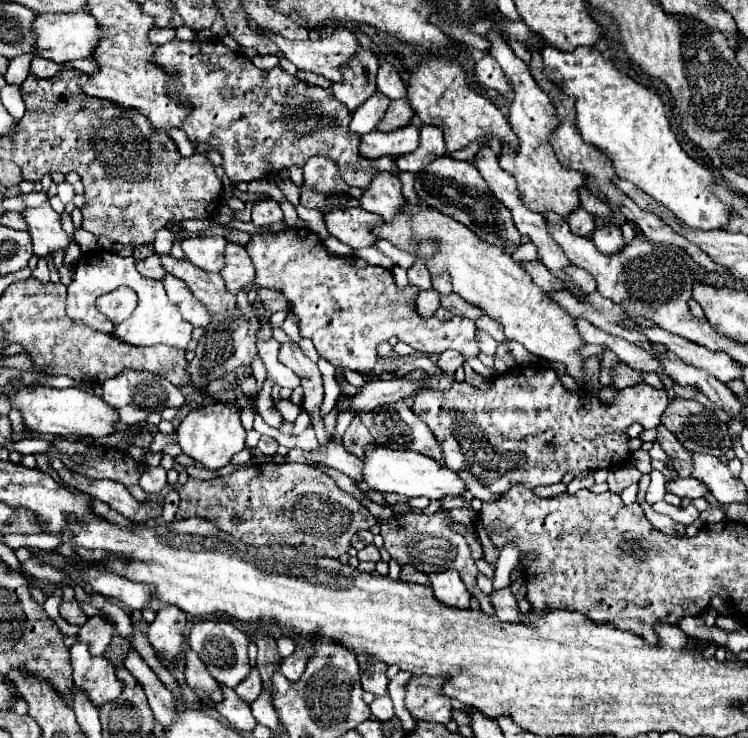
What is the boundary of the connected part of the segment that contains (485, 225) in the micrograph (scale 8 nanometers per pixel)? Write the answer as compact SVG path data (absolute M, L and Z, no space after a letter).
M448 156L436 158L436 162L432 162L424 172L416 174L414 188L426 200L428 206L462 222L476 236L504 248L506 254L512 254L520 246L520 232L512 222L512 214L508 214L508 208L498 202L498 198L488 190L488 184L472 162L452 160Z

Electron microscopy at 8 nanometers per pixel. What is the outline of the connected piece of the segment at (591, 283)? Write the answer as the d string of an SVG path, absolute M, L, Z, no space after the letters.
M568 266L568 276L584 290L584 294L592 294L596 290L596 280L592 274L588 274L584 268L578 266Z

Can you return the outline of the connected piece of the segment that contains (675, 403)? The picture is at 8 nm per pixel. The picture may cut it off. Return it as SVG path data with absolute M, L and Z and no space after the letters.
M674 398L666 412L662 414L662 424L682 442L682 446L690 452L702 452L702 454L712 454L712 456L724 456L730 446L730 432L728 432L728 424L722 422L714 412L710 412L708 408L704 408L702 404L694 402L694 400L684 400L684 398Z

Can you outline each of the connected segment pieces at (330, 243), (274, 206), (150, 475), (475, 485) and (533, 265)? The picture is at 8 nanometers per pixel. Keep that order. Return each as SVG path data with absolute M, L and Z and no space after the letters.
M332 236L324 240L324 246L326 246L332 254L344 254L344 256L350 256L350 254L352 254L352 248L350 248L350 246L342 244L340 240L336 240L336 238L332 238Z
M260 200L252 208L252 224L254 226L270 226L274 222L282 222L282 210L276 200Z
M146 466L140 478L140 486L146 494L158 494L166 486L166 470L162 466Z
M467 470L459 471L459 476L464 480L467 489L473 494L474 497L480 499L482 502L494 502L501 498L502 495L491 493L484 487L481 480L475 477Z
M534 260L534 262L524 262L524 268L528 270L528 274L532 274L532 278L534 278L534 282L542 288L542 290L548 290L548 292L552 292L552 290L566 290L566 286L564 286L564 282L560 282L540 260Z

